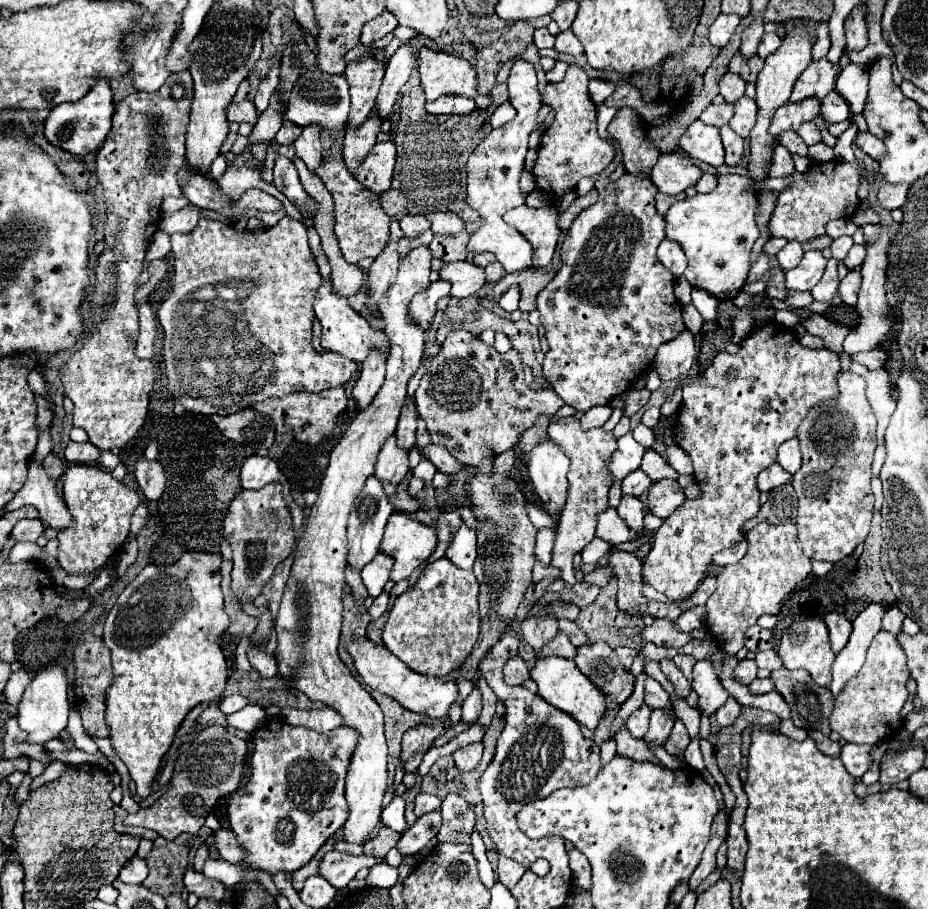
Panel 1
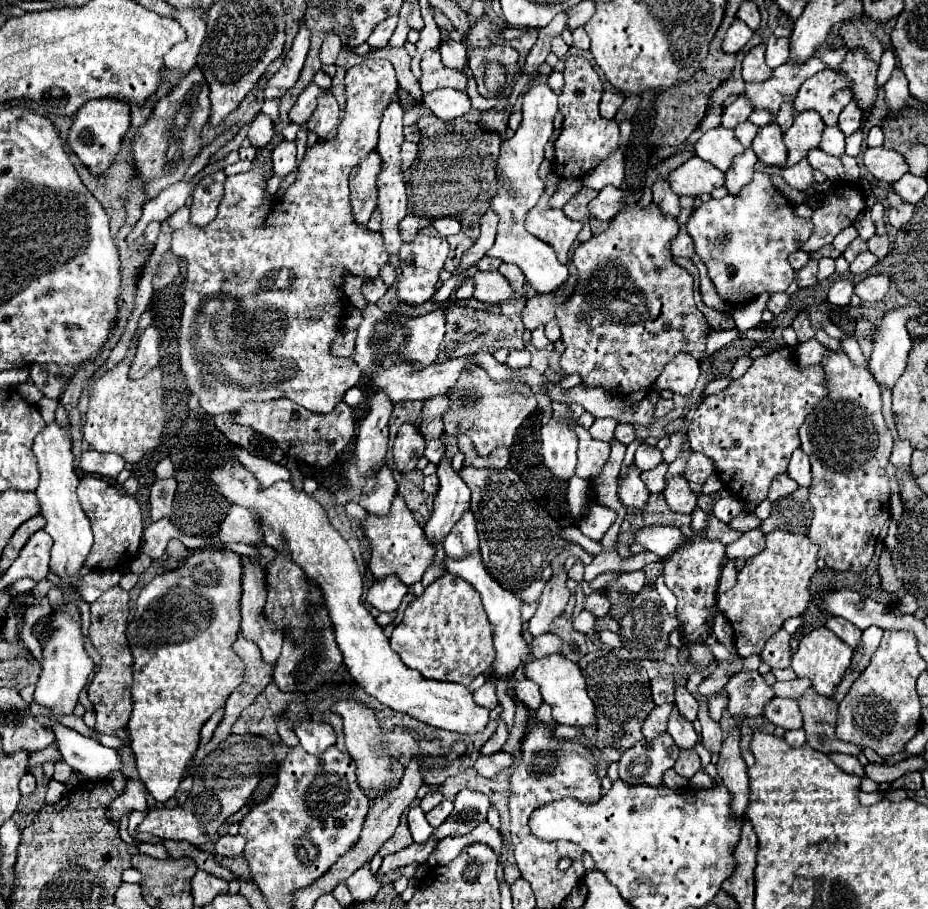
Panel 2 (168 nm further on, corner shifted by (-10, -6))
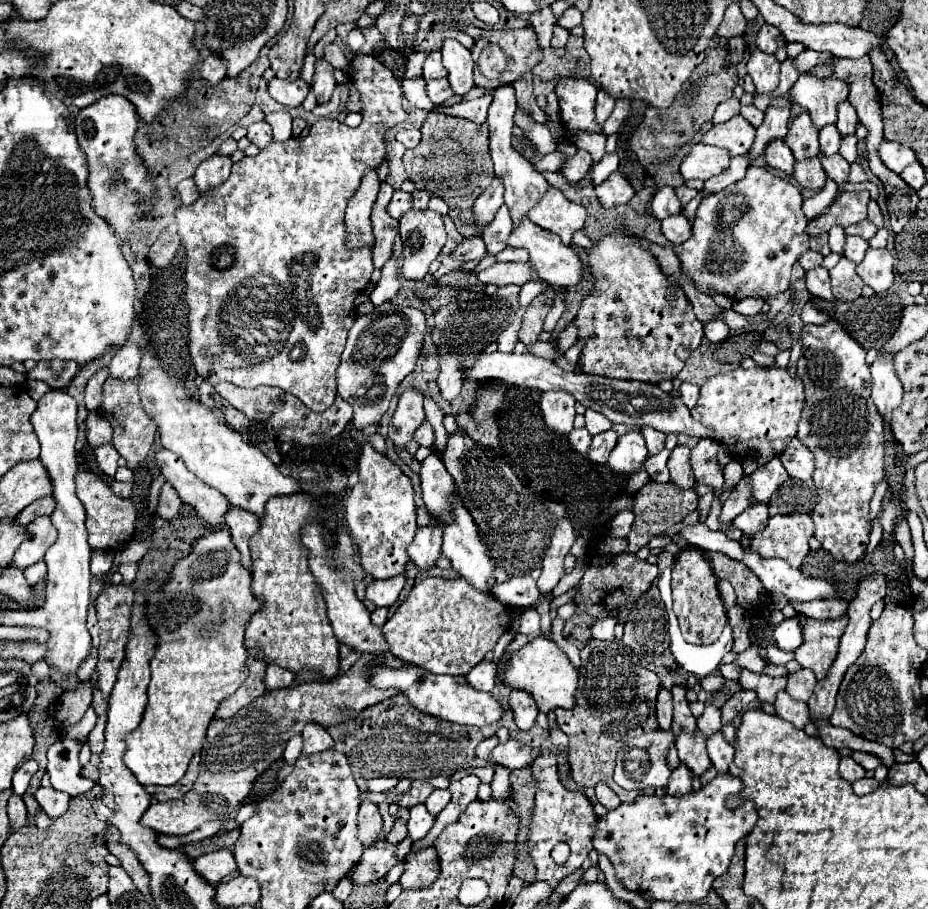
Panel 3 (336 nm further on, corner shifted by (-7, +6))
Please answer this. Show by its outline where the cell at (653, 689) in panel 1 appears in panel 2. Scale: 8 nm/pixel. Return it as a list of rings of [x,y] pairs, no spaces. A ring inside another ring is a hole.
[[[675,708],[671,710],[667,732],[673,736],[673,740],[679,748],[693,748],[699,740],[693,730],[693,724],[689,720],[683,720],[683,716],[679,716],[679,712],[675,712]]]

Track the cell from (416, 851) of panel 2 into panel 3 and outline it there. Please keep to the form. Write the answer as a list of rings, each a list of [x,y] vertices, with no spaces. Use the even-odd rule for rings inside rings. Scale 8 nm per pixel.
[[[410,838],[402,840],[400,844],[388,844],[386,840],[382,840],[382,842],[376,842],[374,846],[364,848],[362,860],[350,874],[352,884],[360,886],[360,884],[370,884],[374,880],[384,878],[392,866],[404,860],[410,848],[412,848]]]

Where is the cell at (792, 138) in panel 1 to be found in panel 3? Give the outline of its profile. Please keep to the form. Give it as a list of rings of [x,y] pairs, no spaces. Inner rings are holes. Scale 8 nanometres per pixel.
[[[820,154],[820,162],[828,174],[828,178],[832,178],[838,186],[848,182],[848,174],[850,174],[850,164],[838,154],[838,156],[824,156]]]

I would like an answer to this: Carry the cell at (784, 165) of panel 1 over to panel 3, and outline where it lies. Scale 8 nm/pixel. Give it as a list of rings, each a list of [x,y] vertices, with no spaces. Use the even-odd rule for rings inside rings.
[[[810,158],[810,160],[796,162],[794,178],[806,190],[818,190],[818,188],[822,188],[824,182],[826,182],[826,172],[824,172],[824,168],[820,164],[820,158]]]

